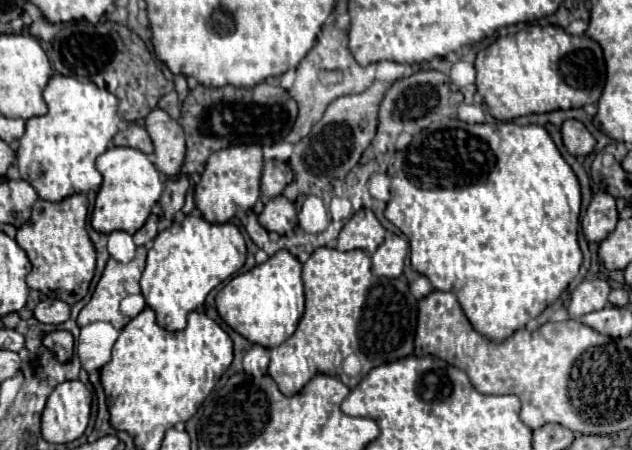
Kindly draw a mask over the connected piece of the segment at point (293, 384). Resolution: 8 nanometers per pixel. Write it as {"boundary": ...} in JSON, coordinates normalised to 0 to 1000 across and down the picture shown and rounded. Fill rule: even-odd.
{"boundary":[[[503,551],[478,600],[484,693],[468,738],[437,773],[427,773],[424,831],[449,880],[472,876],[500,831],[538,840],[554,867],[595,813],[627,804],[655,782],[661,667],[649,653],[639,618],[601,618],[585,604],[585,569],[576,556],[538,560]],[[563,787],[573,804],[566,840],[541,827],[547,791]]]}

